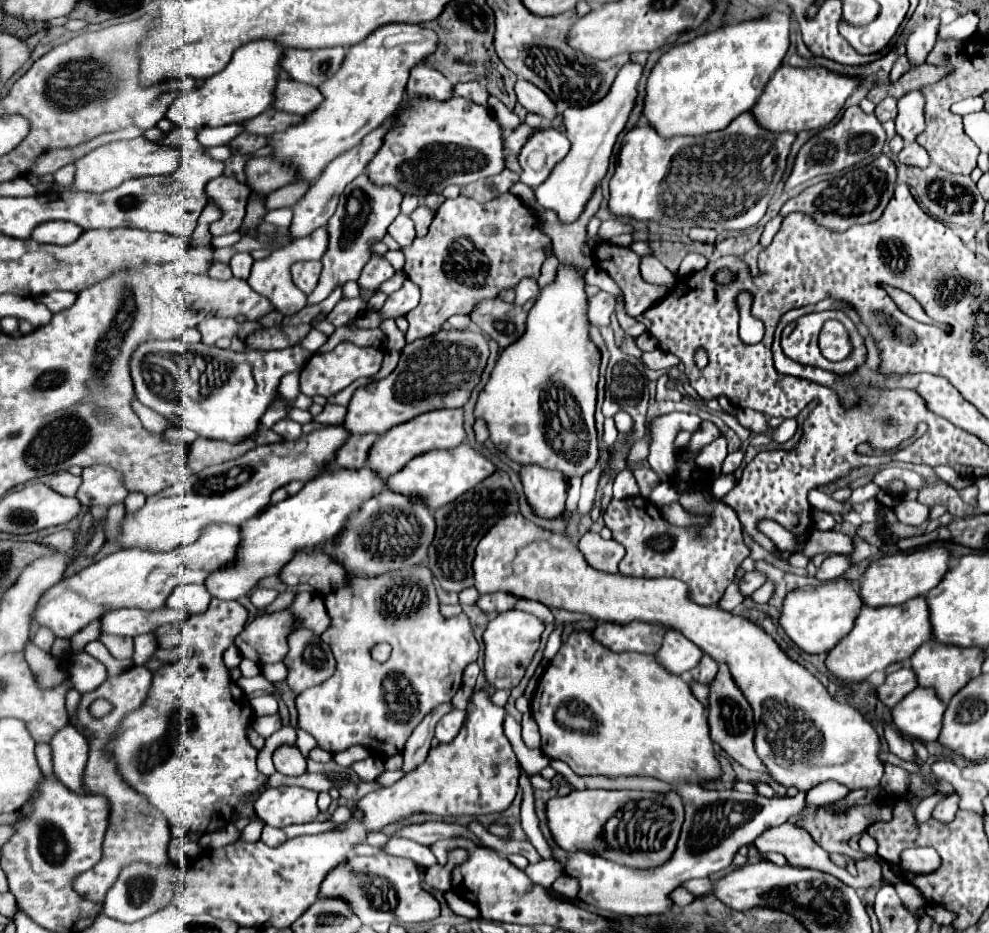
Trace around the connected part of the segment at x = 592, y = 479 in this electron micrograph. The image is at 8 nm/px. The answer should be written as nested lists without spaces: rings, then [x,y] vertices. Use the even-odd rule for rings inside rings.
[[[601,459],[597,461],[597,465],[585,473],[583,477],[583,487],[581,487],[581,499],[579,499],[579,507],[577,507],[577,513],[587,513],[589,507],[593,505],[593,499],[595,499],[595,489],[597,489],[597,481],[599,481],[599,473],[601,473]]]

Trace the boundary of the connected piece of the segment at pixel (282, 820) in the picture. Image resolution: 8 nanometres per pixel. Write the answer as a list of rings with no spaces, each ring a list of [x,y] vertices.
[[[277,787],[255,801],[255,813],[271,827],[309,823],[319,814],[318,793],[303,787]]]

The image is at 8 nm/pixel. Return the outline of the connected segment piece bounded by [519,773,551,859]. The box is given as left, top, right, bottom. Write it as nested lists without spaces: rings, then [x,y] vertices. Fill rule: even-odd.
[[[521,773],[519,785],[523,789],[523,801],[521,801],[521,827],[527,833],[529,841],[535,845],[535,849],[539,851],[539,855],[543,859],[551,857],[551,847],[545,841],[541,829],[539,829],[539,819],[535,815],[535,805],[533,805],[533,785],[529,781],[529,777],[525,773]]]

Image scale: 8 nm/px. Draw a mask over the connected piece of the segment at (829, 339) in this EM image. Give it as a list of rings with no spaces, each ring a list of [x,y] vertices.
[[[827,321],[819,335],[819,347],[825,359],[829,361],[841,361],[847,359],[853,351],[853,345],[849,341],[849,333],[843,327],[841,321]]]

